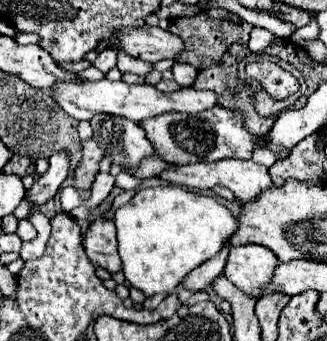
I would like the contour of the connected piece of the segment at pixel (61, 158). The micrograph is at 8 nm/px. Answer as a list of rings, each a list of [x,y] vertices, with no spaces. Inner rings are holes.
[[[54,153],[48,171],[42,177],[38,177],[38,181],[26,191],[28,201],[34,207],[48,203],[58,193],[66,177],[68,177],[68,153]]]

